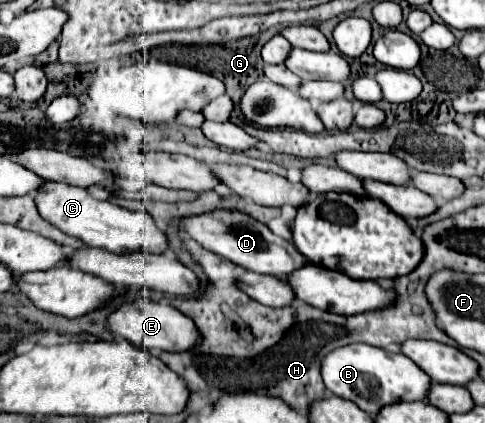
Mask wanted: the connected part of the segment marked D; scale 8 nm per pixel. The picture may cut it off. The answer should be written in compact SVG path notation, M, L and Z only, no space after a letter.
M215 210L209 214L183 218L179 222L179 228L185 230L193 240L197 240L207 250L223 258L229 258L231 262L257 274L271 274L271 276L287 280L297 268L303 268L305 264L309 264L309 260L305 260L305 256L301 256L301 252L297 252L297 248L291 242L275 236L265 224L241 212Z

